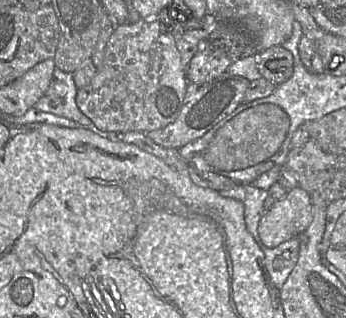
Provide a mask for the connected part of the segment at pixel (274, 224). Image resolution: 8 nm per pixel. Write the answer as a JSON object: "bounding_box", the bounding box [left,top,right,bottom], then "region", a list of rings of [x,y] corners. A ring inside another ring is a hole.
{"bounding_box":[258,186,313,248],"region":[[[296,186],[264,212],[258,225],[259,238],[266,247],[274,248],[299,236],[312,217],[313,204],[309,194]]]}

